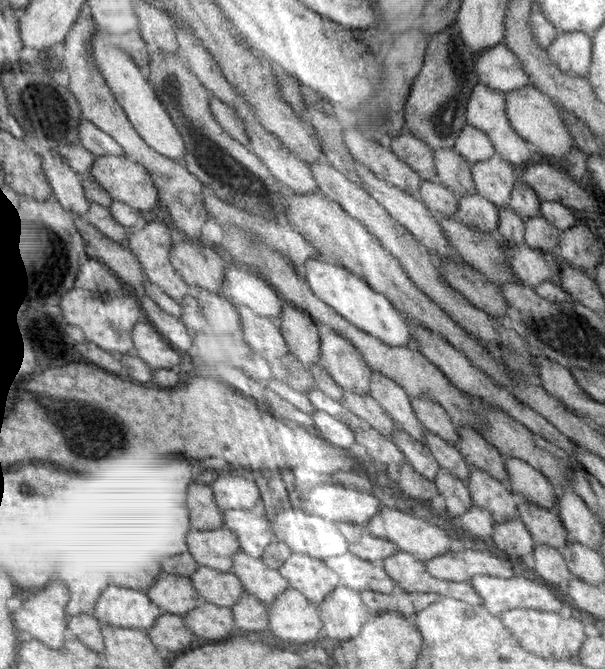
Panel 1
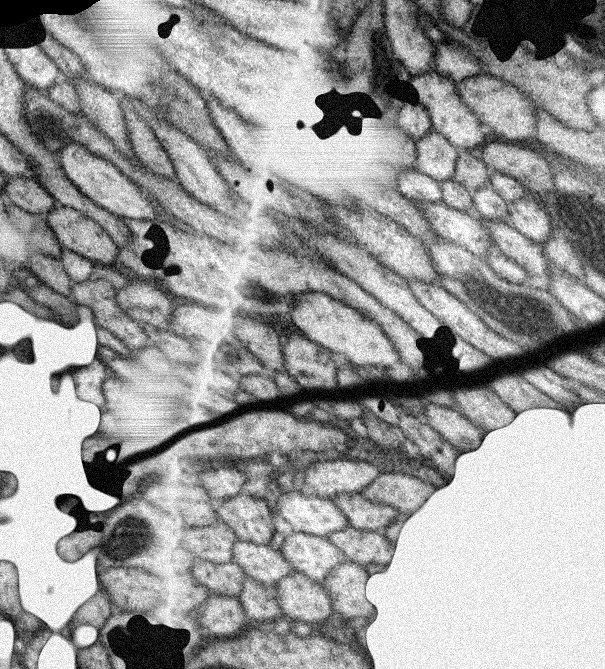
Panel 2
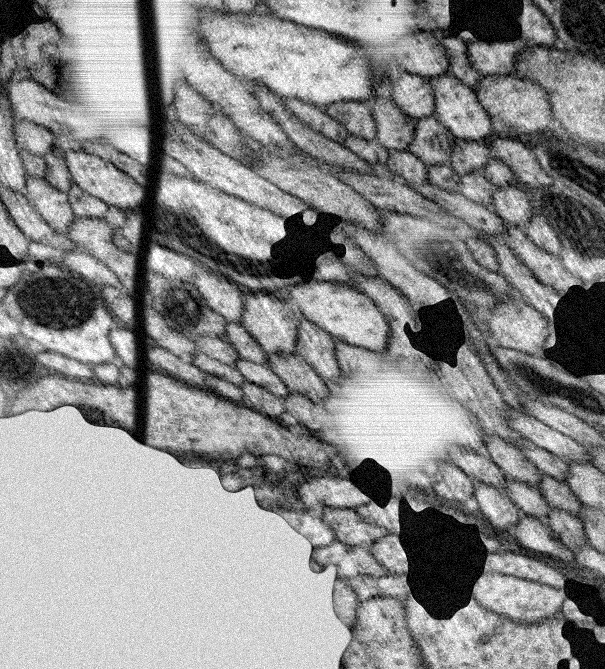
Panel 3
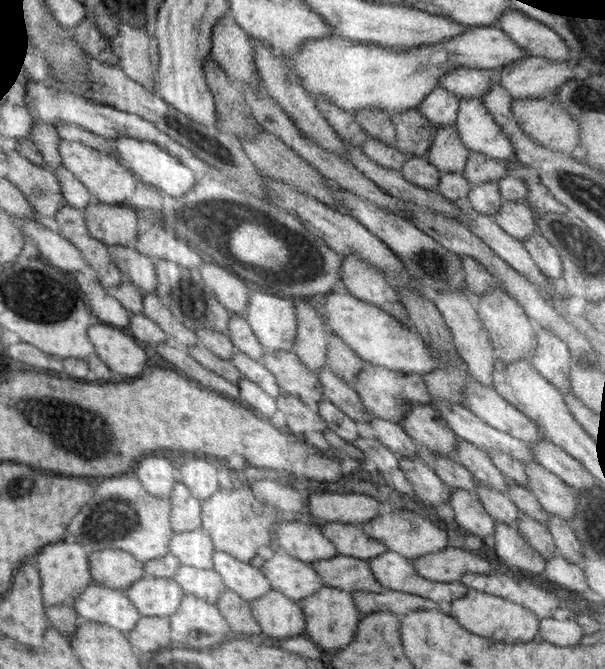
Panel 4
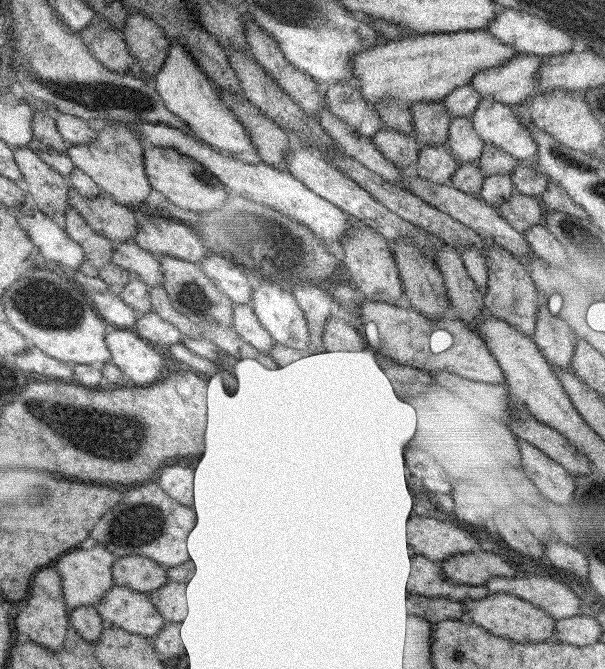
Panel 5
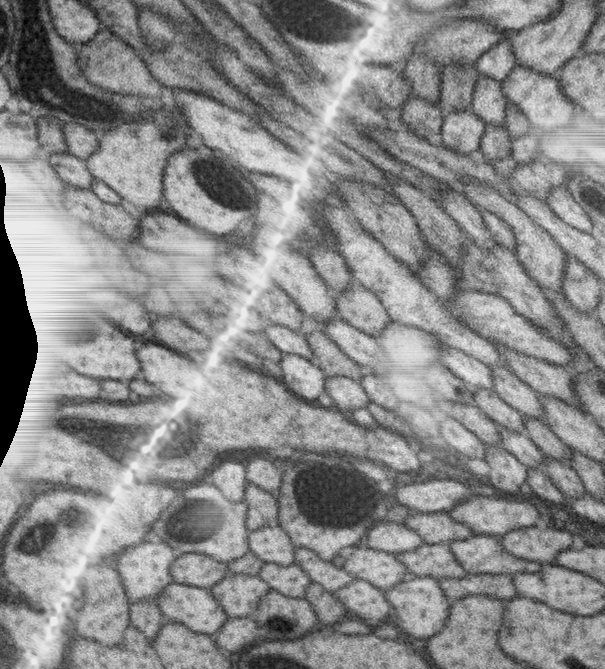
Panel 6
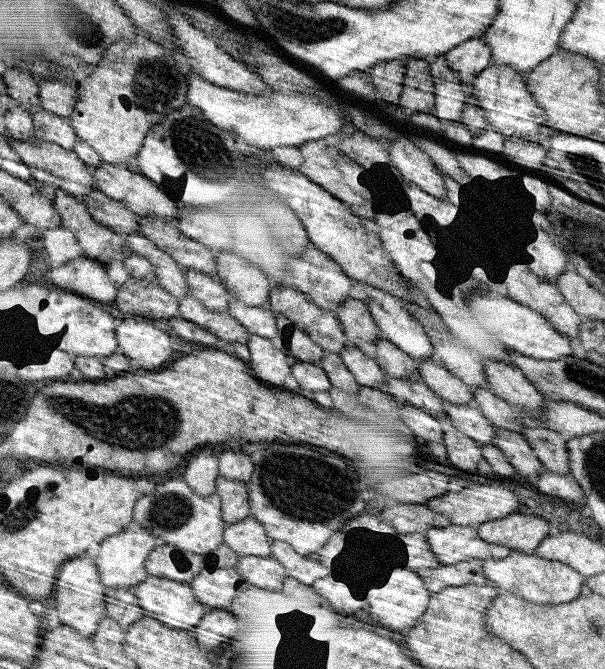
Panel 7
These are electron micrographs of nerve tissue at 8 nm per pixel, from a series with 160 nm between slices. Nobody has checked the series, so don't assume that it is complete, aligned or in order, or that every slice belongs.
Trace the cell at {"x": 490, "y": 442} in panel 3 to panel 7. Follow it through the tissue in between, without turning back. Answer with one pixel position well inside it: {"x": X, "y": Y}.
{"x": 433, "y": 374}

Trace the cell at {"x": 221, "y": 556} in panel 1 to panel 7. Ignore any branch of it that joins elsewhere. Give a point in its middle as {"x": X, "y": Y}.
{"x": 249, "y": 539}

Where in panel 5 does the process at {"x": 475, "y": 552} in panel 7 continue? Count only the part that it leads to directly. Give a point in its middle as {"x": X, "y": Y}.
{"x": 422, "y": 577}

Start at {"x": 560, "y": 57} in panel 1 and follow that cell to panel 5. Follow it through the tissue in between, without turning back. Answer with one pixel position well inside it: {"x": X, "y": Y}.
{"x": 414, "y": 69}

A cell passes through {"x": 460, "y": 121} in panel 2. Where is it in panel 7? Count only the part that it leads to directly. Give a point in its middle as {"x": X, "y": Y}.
{"x": 503, "y": 94}

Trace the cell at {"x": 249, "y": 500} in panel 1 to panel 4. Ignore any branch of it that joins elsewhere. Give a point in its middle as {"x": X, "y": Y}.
{"x": 203, "y": 479}

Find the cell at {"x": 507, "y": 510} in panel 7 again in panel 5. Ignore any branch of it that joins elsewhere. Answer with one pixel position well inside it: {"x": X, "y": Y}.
{"x": 439, "y": 541}

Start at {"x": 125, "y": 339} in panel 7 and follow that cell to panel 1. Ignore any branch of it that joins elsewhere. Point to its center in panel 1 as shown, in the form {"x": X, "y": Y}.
{"x": 151, "y": 346}

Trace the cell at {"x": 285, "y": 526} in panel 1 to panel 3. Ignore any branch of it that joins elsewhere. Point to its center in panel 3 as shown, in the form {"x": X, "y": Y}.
{"x": 305, "y": 529}

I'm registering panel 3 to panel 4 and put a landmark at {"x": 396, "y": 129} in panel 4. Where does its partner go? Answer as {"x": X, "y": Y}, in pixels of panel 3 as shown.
{"x": 382, "y": 112}

